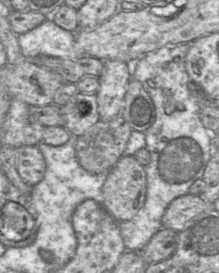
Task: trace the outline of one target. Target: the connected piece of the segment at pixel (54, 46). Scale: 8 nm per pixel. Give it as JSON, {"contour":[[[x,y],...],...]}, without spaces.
{"contour":[[[48,17],[42,24],[17,38],[22,54],[28,60],[39,56],[77,60],[87,56],[76,42],[76,32],[59,27]]]}

